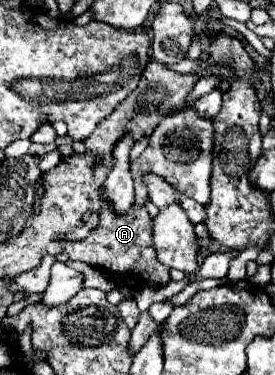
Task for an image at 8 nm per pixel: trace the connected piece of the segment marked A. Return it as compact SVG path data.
M103 192L103 208L99 210L99 224L95 226L95 232L89 232L89 236L83 240L75 240L75 244L63 244L65 254L71 260L85 260L89 262L89 266L103 270L119 286L163 288L171 278L169 278L169 270L161 266L155 256L149 218L141 218L143 214L147 214L147 210L133 206L131 212L117 214L109 206L111 202L105 198L107 194Z

